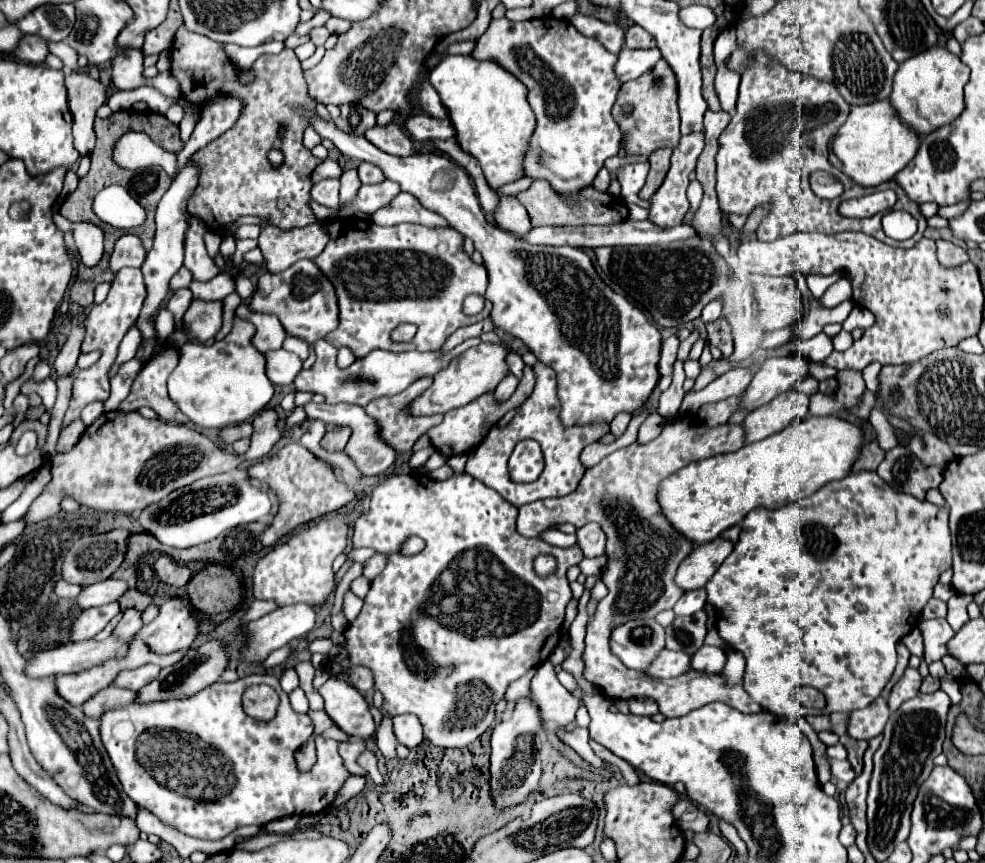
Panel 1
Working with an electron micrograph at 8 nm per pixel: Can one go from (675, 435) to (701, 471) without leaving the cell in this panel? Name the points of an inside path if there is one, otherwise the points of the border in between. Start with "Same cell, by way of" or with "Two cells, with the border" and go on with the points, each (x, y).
Two cells, with the border (660, 482), (665, 477), (685, 467), (685, 465), (689, 465), (689, 463), (735, 451)

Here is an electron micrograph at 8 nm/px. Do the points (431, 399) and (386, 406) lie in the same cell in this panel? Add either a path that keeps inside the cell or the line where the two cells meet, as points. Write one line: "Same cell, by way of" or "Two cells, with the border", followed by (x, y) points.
Two cells, with the border (432, 377), (431, 386), (424, 393), (421, 393), (419, 397), (417, 397), (408, 406), (408, 414), (411, 414), (415, 417), (444, 414)

